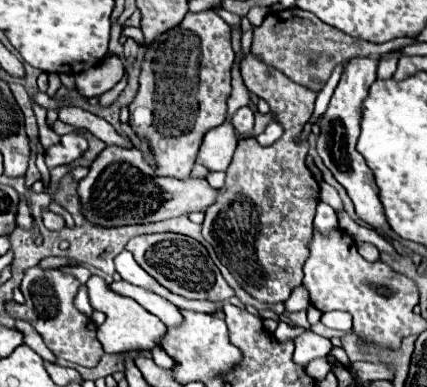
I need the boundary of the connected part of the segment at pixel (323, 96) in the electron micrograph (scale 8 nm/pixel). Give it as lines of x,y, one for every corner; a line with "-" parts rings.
344,63
339,64
339,66
335,68
326,85
318,93
315,101
313,116
311,116
311,118
308,121
308,123
310,123
311,125
313,125
317,121
317,119
325,113
329,101
331,99
331,96
333,95
333,92
340,80
343,71
344,71

